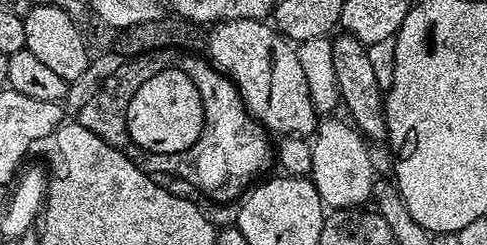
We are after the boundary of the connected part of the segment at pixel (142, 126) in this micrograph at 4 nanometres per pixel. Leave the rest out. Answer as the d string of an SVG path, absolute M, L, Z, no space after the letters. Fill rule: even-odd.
M159 68L156 74L147 74L145 84L135 87L133 100L129 100L127 109L127 134L136 147L144 146L142 149L152 154L176 154L179 150L187 150L189 144L197 140L202 127L203 109L199 89L185 72L174 68Z

